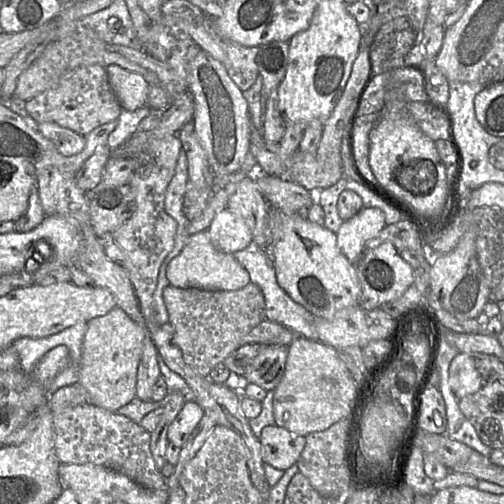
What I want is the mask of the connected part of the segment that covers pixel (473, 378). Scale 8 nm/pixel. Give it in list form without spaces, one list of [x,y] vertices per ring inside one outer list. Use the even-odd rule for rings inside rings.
[[[459,352],[449,365],[448,383],[458,399],[477,392],[483,380],[475,367],[475,358]]]

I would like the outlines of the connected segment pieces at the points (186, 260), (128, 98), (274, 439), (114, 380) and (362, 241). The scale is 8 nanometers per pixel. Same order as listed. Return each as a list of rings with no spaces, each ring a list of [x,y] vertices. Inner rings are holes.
[[[207,230],[189,236],[180,254],[169,263],[167,278],[169,284],[175,287],[212,291],[238,290],[250,283],[249,273],[235,255],[218,250],[212,244]]]
[[[117,65],[106,67],[109,84],[122,109],[135,111],[148,105],[149,84],[138,73]]]
[[[277,425],[264,427],[259,440],[263,462],[283,471],[297,463],[306,443],[305,436]]]
[[[118,307],[88,322],[78,382],[87,390],[90,404],[117,412],[136,397],[137,370],[145,335],[146,330]]]
[[[362,208],[351,219],[342,223],[336,233],[337,246],[355,265],[366,249],[366,242],[376,237],[385,225],[385,215],[379,208]]]

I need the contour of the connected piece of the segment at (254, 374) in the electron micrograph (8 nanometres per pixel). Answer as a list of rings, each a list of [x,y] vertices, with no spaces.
[[[263,345],[244,377],[266,391],[275,389],[284,375],[287,355],[288,346]]]

